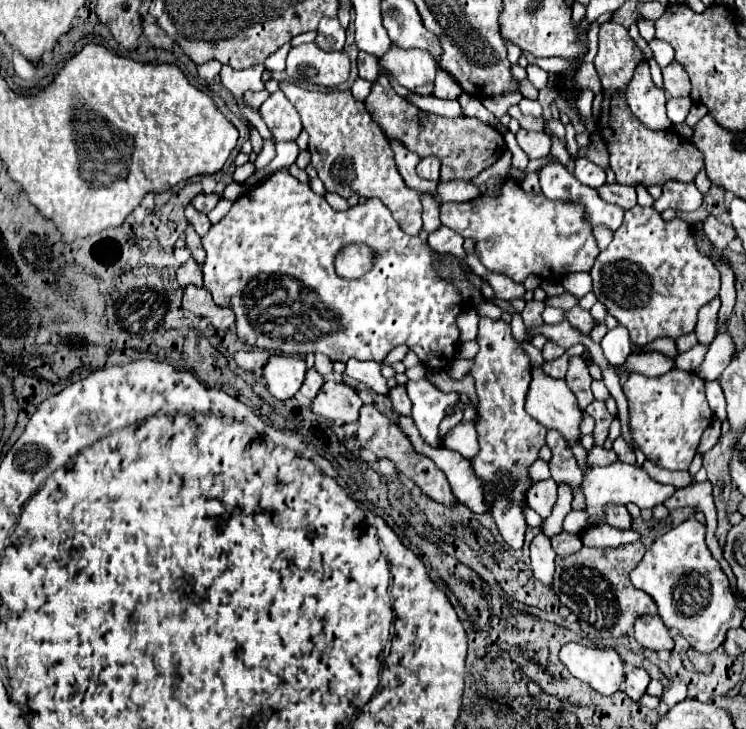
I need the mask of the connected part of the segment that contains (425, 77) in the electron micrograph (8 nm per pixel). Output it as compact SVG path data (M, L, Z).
M392 42L390 50L382 58L378 58L378 64L380 70L390 72L400 86L406 86L420 96L432 94L438 66L426 50L404 50Z

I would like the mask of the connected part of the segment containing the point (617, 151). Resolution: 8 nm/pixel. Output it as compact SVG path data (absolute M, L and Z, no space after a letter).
M604 22L600 26L598 54L594 58L594 66L604 86L604 106L602 106L602 114L597 121L598 134L608 144L610 166L616 172L616 182L632 184L632 186L636 184L644 184L644 186L660 184L662 186L668 180L692 182L696 174L704 168L704 156L698 152L698 148L672 130L670 132L648 132L648 128L642 128L642 124L636 124L636 120L632 120L632 114L628 112L628 106L624 104L622 90L626 88L640 60L644 60L644 56L634 44L634 40L628 36L628 30L624 26L616 22Z

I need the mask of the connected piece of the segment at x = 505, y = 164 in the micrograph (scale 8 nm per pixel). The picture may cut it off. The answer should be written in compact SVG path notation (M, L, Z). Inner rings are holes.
M505 150L502 155L503 156L501 156L490 168L482 171L476 178L472 178L470 184L480 186L480 184L486 182L491 176L505 178L511 166L512 154L509 150Z

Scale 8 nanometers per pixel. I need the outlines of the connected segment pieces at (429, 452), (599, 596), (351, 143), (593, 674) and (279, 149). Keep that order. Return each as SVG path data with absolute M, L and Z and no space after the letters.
M400 416L400 428L410 438L414 450L432 458L434 464L446 474L452 486L452 494L460 504L468 506L476 514L488 512L488 506L484 504L484 496L482 496L482 484L480 480L476 480L476 476L472 476L472 466L468 464L468 460L464 460L458 452L452 452L448 448L432 448L430 444L426 444L420 438L418 428L406 416Z
M632 542L618 548L582 548L572 556L556 558L554 592L560 602L570 608L582 626L588 640L608 640L630 634L636 616L654 616L656 602L630 582L630 570L634 570L644 556L642 542Z
M280 82L280 90L294 104L302 118L304 130L310 134L308 150L312 154L312 166L318 170L328 192L350 198L354 194L366 198L380 198L390 210L394 220L410 236L418 236L422 230L422 204L420 194L408 188L396 168L394 150L380 126L368 114L364 102L354 100L350 90L334 92L308 92L292 82Z
M564 644L560 648L560 660L572 676L590 684L596 692L610 696L622 680L622 660L614 648L586 648L582 644Z
M276 142L276 158L270 162L270 166L266 170L262 170L260 174L252 176L248 182L256 184L262 178L268 178L268 174L272 174L276 168L292 166L296 162L296 158L298 158L298 146L296 146L296 142Z

